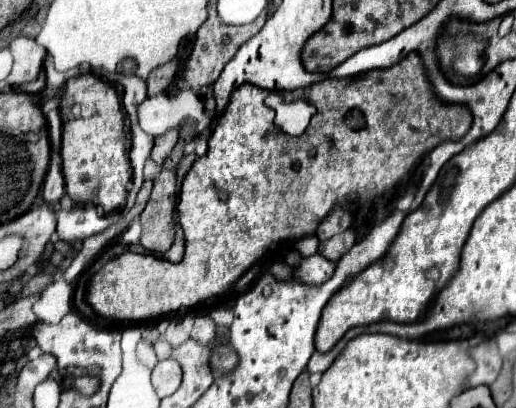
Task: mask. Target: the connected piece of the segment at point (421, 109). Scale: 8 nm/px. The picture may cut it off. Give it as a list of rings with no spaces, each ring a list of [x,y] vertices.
[[[409,53],[405,59],[401,59],[397,65],[389,67],[389,69],[379,69],[379,71],[369,71],[365,77],[357,77],[357,79],[347,79],[345,81],[333,81],[333,83],[313,83],[305,89],[305,101],[309,101],[311,105],[317,107],[317,113],[313,115],[311,119],[311,125],[309,129],[301,135],[301,137],[293,137],[293,135],[287,135],[283,133],[275,123],[273,123],[273,109],[265,107],[263,105],[263,89],[251,85],[251,83],[243,83],[241,87],[237,87],[233,93],[231,93],[231,99],[229,99],[229,105],[225,109],[225,113],[221,115],[211,139],[209,139],[209,149],[203,157],[195,159],[193,167],[189,169],[189,173],[185,175],[183,179],[183,185],[181,185],[181,193],[179,193],[179,205],[177,205],[177,217],[179,217],[179,225],[183,229],[183,237],[185,237],[185,255],[179,263],[169,263],[169,261],[163,261],[163,259],[155,259],[155,257],[149,257],[149,255],[137,255],[137,253],[123,253],[119,255],[117,259],[111,259],[107,261],[93,277],[91,277],[91,283],[89,283],[89,289],[87,289],[87,303],[101,315],[101,317],[109,317],[109,319],[115,319],[115,321],[135,321],[135,323],[141,323],[141,321],[153,321],[153,319],[161,319],[161,317],[167,317],[171,313],[177,313],[179,309],[189,309],[189,307],[195,307],[197,303],[203,303],[207,299],[213,299],[217,295],[223,295],[227,293],[235,283],[237,279],[257,261],[265,255],[265,251],[273,245],[273,243],[279,243],[279,241],[295,241],[299,237],[307,237],[307,235],[315,235],[317,233],[317,227],[319,223],[331,213],[335,211],[337,207],[347,207],[353,199],[353,203],[371,203],[373,199],[385,195],[391,187],[397,185],[397,181],[401,181],[409,171],[411,167],[427,153],[427,151],[433,151],[439,143],[443,141],[457,141],[461,139],[467,129],[471,127],[471,113],[467,107],[463,105],[447,105],[447,103],[441,103],[425,73],[423,73],[423,63],[419,59],[419,55],[415,53]]]

